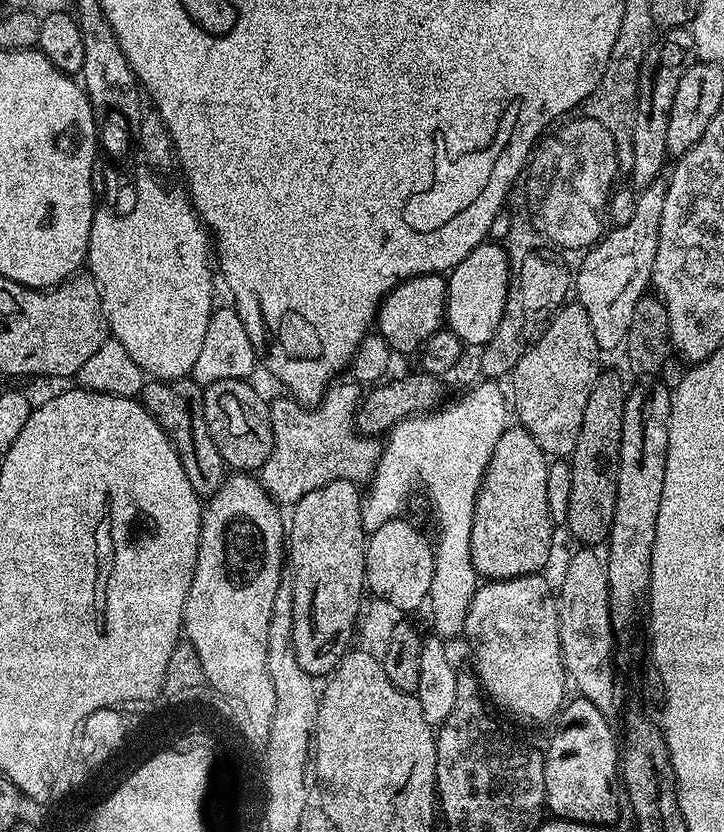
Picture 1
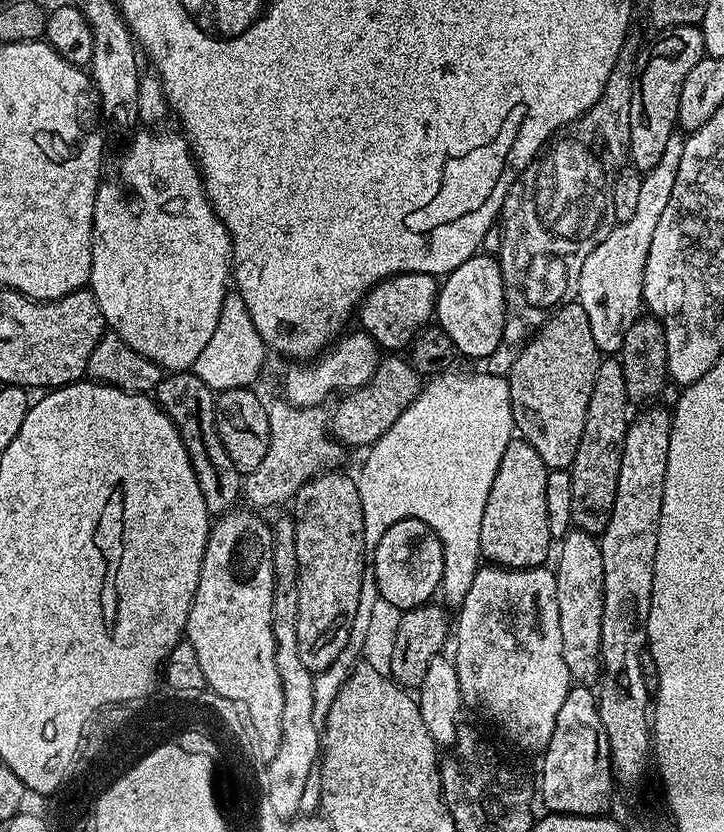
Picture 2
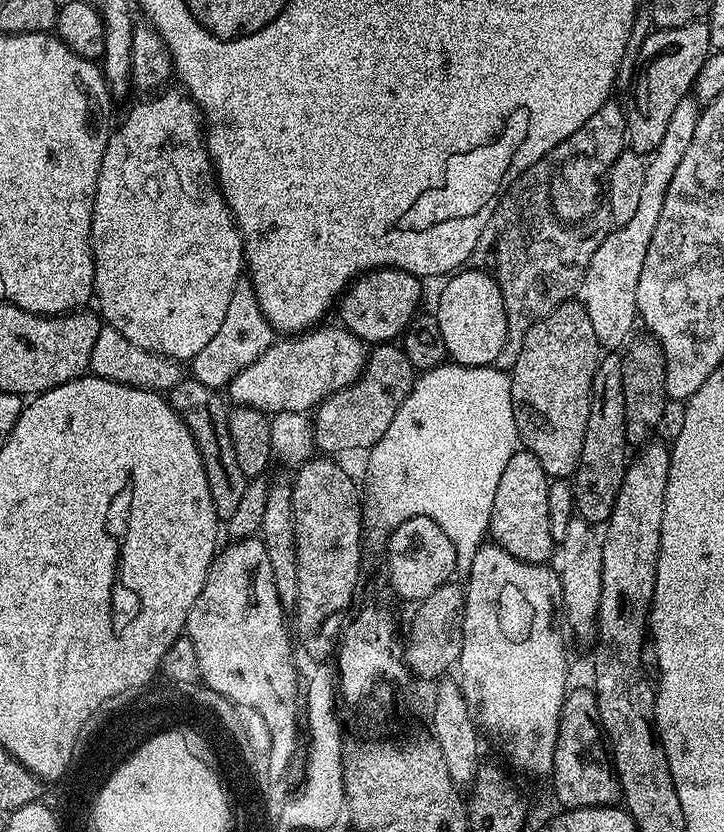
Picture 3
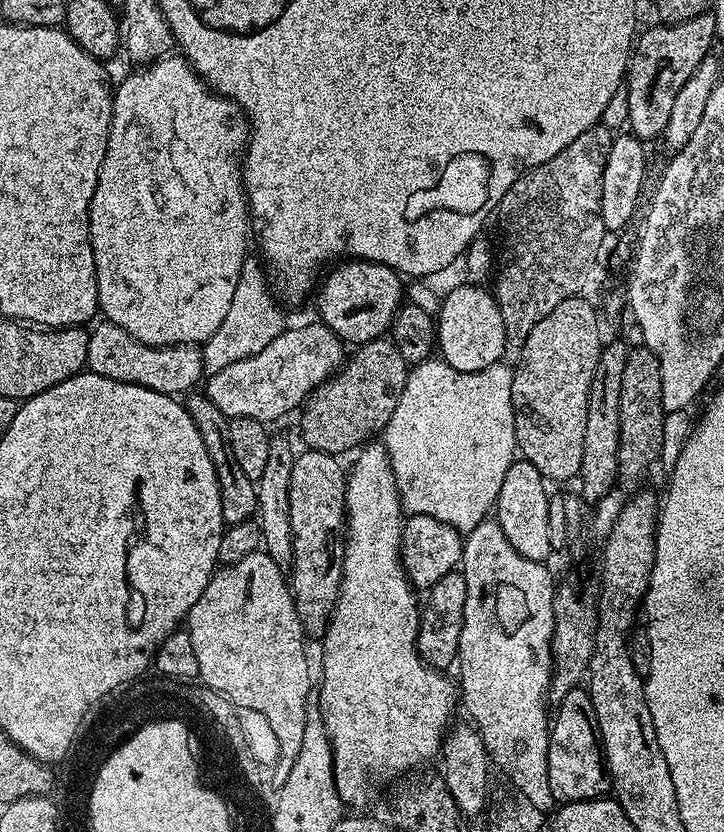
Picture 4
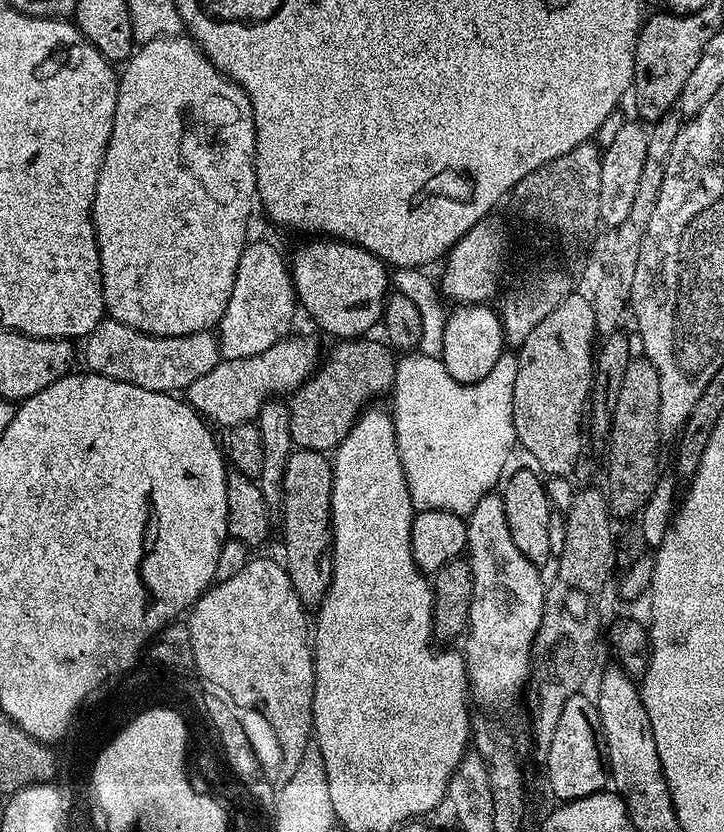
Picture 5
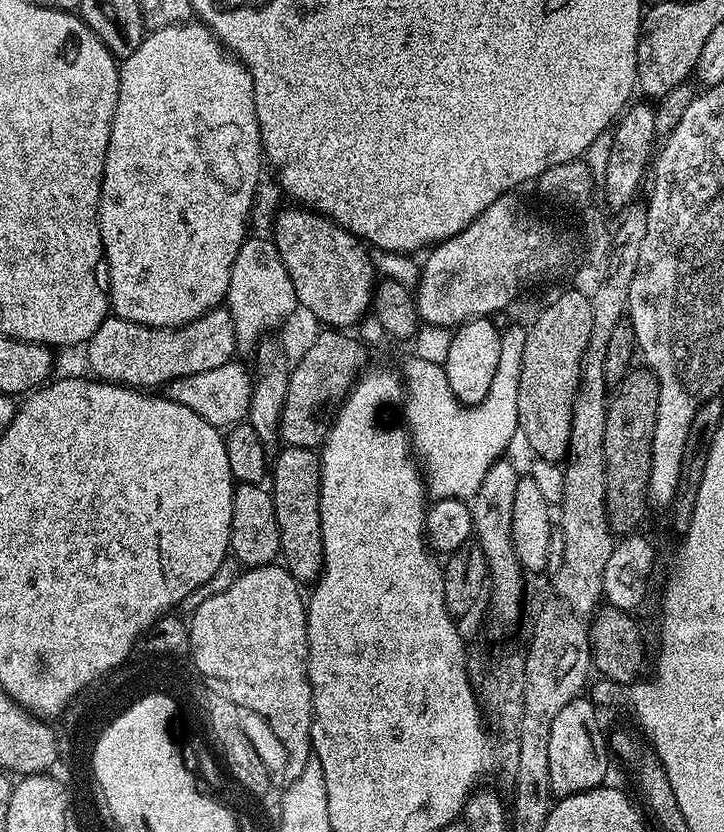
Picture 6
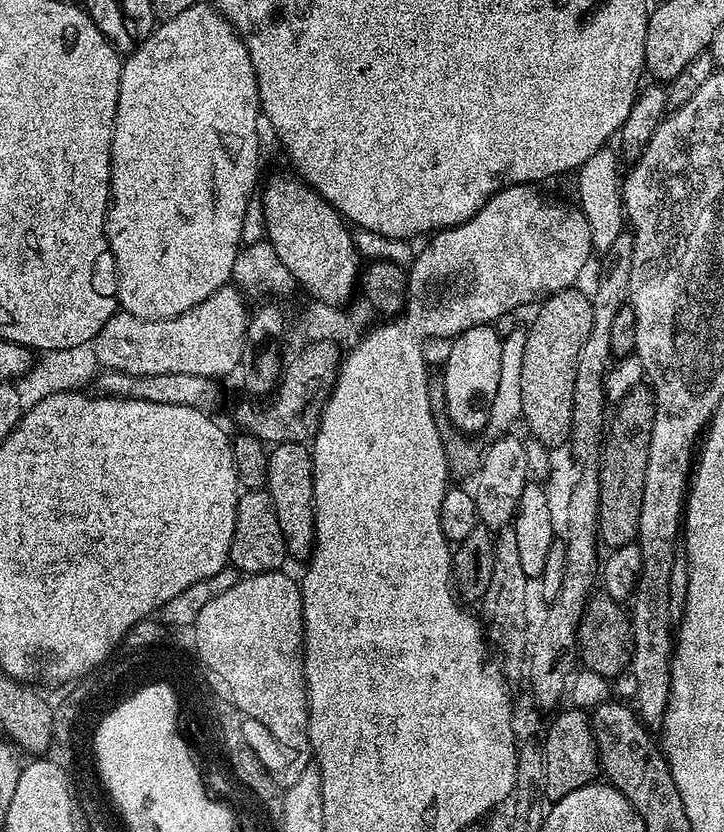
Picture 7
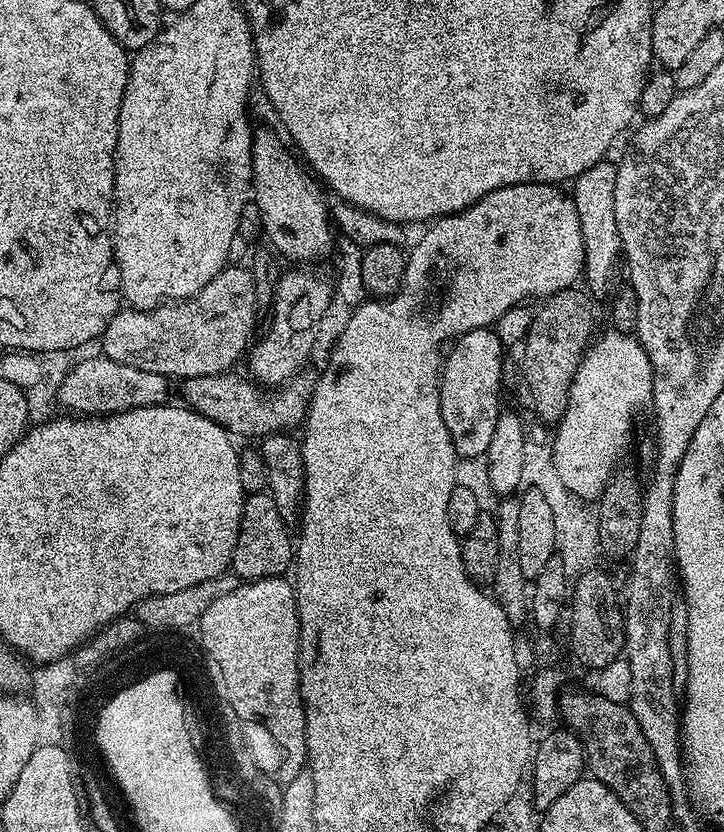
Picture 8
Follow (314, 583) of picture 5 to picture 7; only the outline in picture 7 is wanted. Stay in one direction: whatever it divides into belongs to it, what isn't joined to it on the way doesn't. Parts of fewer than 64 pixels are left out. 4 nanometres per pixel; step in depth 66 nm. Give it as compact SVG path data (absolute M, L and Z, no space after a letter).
M286 442L275 445L269 451L266 491L274 502L274 510L278 514L278 526L282 530L282 538L288 547L288 556L292 558L311 556L316 543L312 513L314 478L312 477L312 454L307 443Z

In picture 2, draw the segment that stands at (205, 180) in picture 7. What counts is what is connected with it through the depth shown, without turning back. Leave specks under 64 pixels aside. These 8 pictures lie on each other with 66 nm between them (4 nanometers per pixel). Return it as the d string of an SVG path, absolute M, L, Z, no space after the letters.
M140 130L136 137L128 144L120 165L112 177L101 179L100 189L96 192L94 202L94 222L92 223L92 269L88 284L104 315L105 325L111 331L117 332L138 354L150 358L161 370L168 372L187 372L191 369L198 354L205 349L206 342L213 337L214 328L218 325L218 318L222 311L223 300L230 292L230 273L232 267L232 239L218 214L212 209L208 195L204 189L204 179L200 177L200 170L188 140L179 131L152 132L156 130Z

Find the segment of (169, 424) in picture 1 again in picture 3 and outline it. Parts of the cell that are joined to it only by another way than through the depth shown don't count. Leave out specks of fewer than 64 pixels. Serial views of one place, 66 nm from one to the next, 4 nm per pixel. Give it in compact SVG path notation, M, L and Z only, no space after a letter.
M181 378L178 386L174 386L166 394L168 405L186 422L198 450L202 454L202 462L206 466L206 478L210 482L210 494L214 498L217 521L226 522L241 505L243 494L249 483L249 477L242 474L234 454L234 442L230 442L228 429L229 409L224 408L225 401L220 401L221 393L217 389L203 385L193 378Z

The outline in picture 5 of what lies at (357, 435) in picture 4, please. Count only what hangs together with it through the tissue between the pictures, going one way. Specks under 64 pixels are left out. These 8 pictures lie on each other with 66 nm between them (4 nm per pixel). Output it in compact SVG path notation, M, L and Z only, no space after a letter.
M357 338L341 340L301 388L291 393L288 413L290 434L297 449L331 453L355 426L360 413L379 396L393 391L396 383L396 361L393 349L383 339Z

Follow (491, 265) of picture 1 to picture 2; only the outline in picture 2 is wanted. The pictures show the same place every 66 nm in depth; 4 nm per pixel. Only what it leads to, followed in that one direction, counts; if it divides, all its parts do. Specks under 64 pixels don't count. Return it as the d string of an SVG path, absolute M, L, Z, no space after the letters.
M477 254L466 258L462 266L447 273L436 294L434 320L442 330L446 330L450 342L454 342L461 357L469 356L472 360L487 361L488 356L494 354L494 350L498 350L504 329L504 283L499 259L495 255Z

